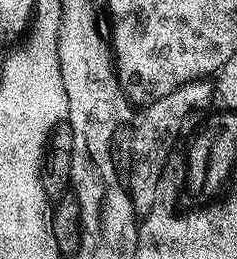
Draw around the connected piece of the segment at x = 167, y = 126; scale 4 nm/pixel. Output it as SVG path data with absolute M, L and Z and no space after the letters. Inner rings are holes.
M203 79L201 81L189 81L184 83L184 87L176 87L172 95L164 95L164 99L156 99L156 103L145 106L138 117L138 122L133 122L134 138L132 139L133 163L126 177L126 186L130 191L130 198L133 201L134 212L140 217L146 216L155 210L158 189L166 169L166 163L174 149L174 136L178 133L178 128L182 125L182 120L189 113L194 113L197 109L201 111L209 110L210 102L215 100L216 85L213 80Z

